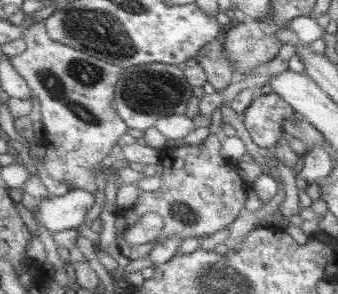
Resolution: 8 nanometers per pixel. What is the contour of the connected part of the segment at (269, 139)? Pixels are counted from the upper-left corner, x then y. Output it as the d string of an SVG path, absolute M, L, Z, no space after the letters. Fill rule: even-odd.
M266 94L254 100L245 110L243 122L254 144L272 149L285 135L283 122L295 120L297 112L286 104L278 94Z

